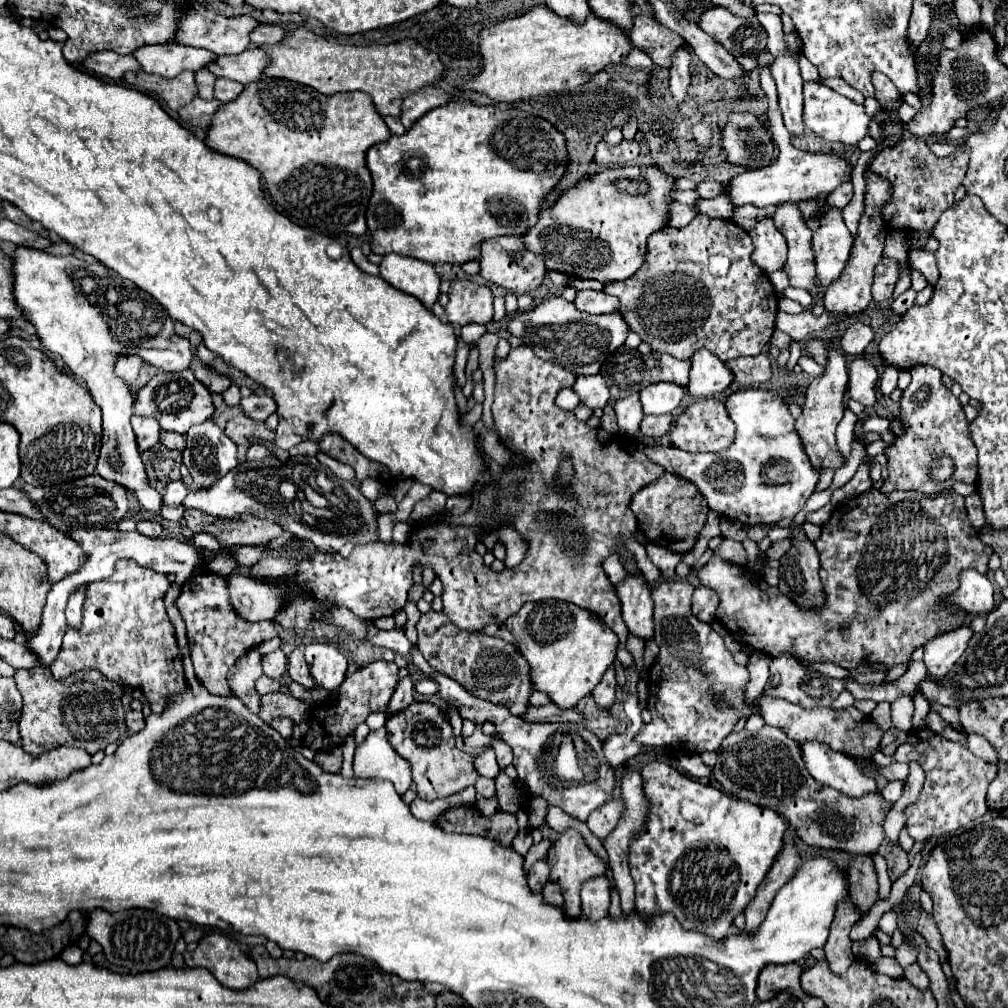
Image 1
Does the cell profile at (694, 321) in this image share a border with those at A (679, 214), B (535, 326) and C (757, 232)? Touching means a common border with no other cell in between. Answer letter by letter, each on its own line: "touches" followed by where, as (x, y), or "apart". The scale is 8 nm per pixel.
A: touches (682, 225)
B: touches (624, 321)
C: touches (751, 254)

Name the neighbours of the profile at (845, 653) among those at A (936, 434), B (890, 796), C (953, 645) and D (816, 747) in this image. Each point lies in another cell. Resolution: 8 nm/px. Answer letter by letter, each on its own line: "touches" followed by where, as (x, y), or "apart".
A: touches (915, 491)
B: apart
C: touches (945, 632)
D: apart

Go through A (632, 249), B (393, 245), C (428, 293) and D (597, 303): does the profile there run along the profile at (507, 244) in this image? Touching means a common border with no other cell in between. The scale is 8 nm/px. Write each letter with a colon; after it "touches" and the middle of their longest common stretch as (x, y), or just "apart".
A: touches (534, 252)
B: touches (493, 238)
C: apart
D: apart

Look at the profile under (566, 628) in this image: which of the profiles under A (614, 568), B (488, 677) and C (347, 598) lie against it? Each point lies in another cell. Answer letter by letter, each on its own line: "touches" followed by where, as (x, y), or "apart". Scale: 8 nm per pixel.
A: apart
B: touches (526, 662)
C: touches (576, 606)

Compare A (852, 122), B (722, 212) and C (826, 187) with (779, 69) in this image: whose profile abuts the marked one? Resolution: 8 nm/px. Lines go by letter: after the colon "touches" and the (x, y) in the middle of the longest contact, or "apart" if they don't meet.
A: touches (802, 106)
B: apart
C: touches (777, 101)

